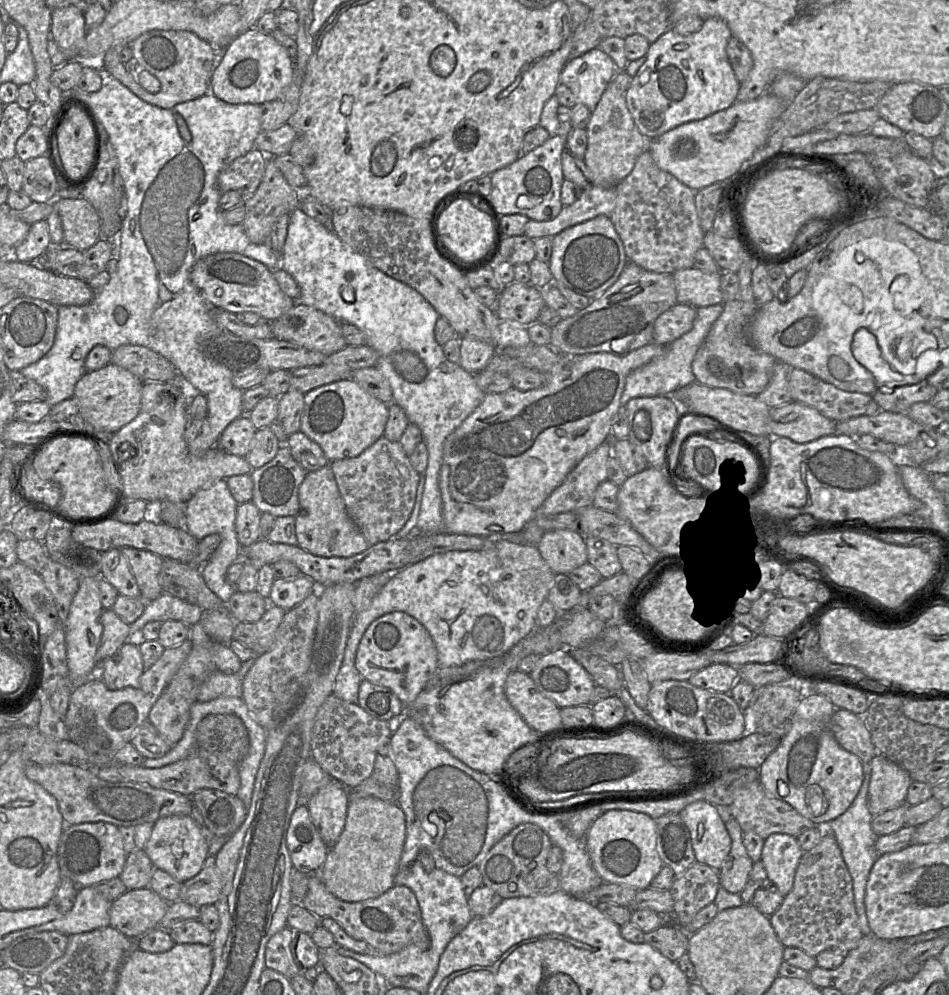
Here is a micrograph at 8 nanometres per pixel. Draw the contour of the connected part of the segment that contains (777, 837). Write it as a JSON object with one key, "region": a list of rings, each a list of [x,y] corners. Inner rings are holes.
{"region":[[[774,833],[764,840],[760,860],[768,880],[777,886],[783,896],[793,888],[796,869],[803,853],[797,838],[788,834]]]}

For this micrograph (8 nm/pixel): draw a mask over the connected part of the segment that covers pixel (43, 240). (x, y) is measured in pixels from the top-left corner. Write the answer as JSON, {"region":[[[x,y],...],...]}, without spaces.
{"region":[[[41,220],[31,224],[25,240],[7,253],[20,262],[31,262],[42,255],[50,243],[47,222]]]}

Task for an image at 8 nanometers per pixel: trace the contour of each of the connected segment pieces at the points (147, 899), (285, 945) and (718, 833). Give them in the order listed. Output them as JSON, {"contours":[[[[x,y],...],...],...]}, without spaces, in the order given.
{"contours":[[[[149,887],[127,890],[112,901],[110,926],[131,940],[137,940],[159,926],[169,903]]],[[[287,926],[269,939],[265,950],[265,967],[281,973],[288,979],[302,974],[291,952],[292,938],[293,930]]],[[[698,800],[687,805],[679,816],[690,832],[696,861],[718,872],[730,853],[731,838],[717,807]]]]}

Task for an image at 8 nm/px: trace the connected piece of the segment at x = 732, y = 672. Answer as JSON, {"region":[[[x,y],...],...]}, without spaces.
{"region":[[[711,664],[688,680],[693,686],[721,693],[729,693],[739,678],[738,668],[729,664]]]}

